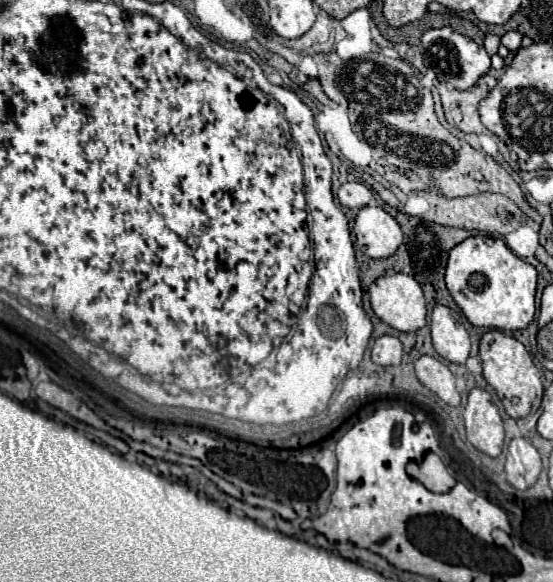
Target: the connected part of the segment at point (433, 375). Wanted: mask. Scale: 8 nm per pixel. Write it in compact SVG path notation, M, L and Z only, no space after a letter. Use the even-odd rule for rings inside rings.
M422 355L414 363L414 367L420 383L424 383L434 395L438 395L444 403L452 407L460 405L460 393L456 391L456 377L442 361L430 355Z

